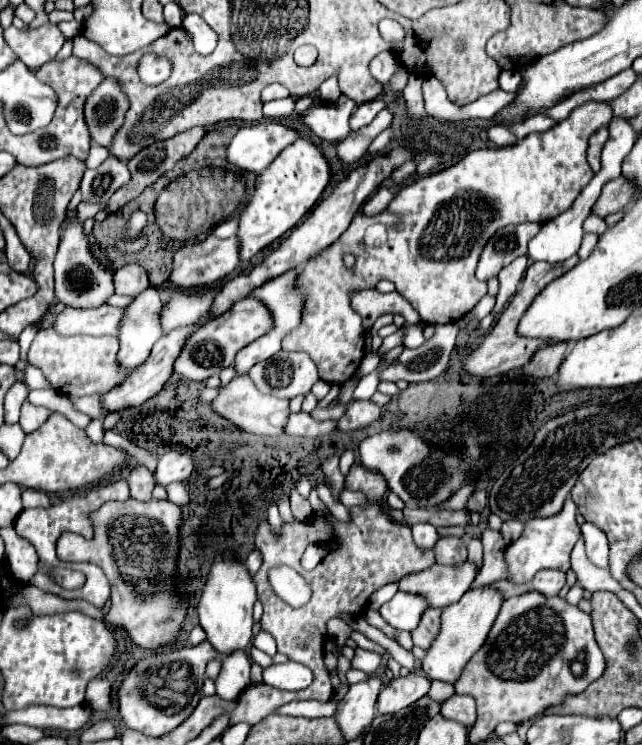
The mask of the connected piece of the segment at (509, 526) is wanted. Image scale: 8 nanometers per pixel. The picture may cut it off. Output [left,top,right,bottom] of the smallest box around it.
[500,518,524,547]

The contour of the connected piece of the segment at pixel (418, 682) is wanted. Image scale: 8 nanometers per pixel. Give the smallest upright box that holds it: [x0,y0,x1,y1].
[378,672,430,714]

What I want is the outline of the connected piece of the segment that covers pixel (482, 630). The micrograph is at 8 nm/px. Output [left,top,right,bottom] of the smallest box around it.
[422,586,504,684]

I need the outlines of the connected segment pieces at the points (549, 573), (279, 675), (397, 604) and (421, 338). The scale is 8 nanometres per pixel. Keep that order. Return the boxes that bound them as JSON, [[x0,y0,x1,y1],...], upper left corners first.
[[532,570,566,596],[262,662,312,690],[380,590,430,632],[404,326,428,348]]

